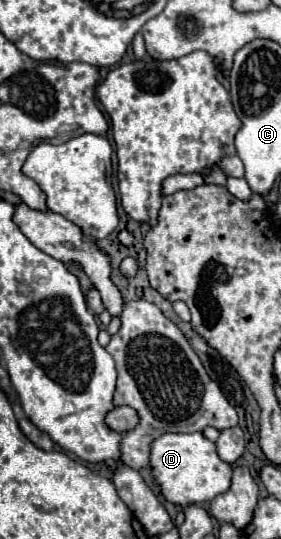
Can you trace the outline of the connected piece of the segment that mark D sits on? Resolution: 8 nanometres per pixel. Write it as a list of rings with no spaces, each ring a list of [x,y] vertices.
[[[163,433],[151,443],[151,477],[169,503],[187,507],[193,503],[211,501],[215,495],[227,491],[231,485],[231,465],[219,459],[215,443],[205,439],[203,433]]]

